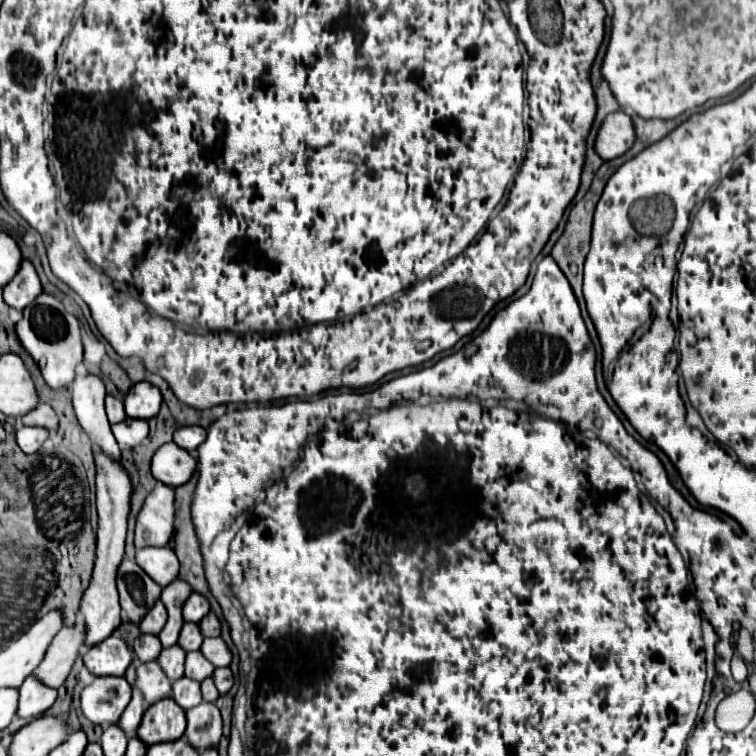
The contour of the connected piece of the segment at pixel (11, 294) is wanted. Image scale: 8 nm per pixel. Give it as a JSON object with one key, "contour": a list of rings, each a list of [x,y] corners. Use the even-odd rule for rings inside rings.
{"contour":[[[29,260],[21,262],[17,276],[3,288],[3,298],[11,308],[23,310],[43,292],[39,276]]]}

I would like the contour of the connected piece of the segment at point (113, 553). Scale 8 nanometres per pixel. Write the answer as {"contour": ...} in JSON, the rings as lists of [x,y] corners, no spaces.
{"contour":[[[95,450],[95,464],[97,464],[97,512],[99,512],[99,532],[97,532],[97,560],[93,568],[93,576],[89,588],[83,592],[79,602],[79,612],[83,614],[85,624],[85,646],[91,648],[105,638],[109,638],[119,626],[119,596],[115,590],[115,574],[117,566],[123,558],[125,534],[127,534],[127,516],[129,516],[129,496],[131,496],[131,482],[129,474],[121,468],[121,464],[111,462],[105,454]]]}

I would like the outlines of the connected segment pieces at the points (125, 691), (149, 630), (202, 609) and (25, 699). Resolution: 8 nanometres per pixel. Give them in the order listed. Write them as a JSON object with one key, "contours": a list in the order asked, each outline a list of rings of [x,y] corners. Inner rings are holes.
{"contours":[[[[97,676],[81,690],[83,716],[99,726],[117,724],[131,702],[131,684],[117,676]]],[[[157,600],[155,606],[143,616],[143,620],[139,624],[139,630],[145,632],[145,634],[159,634],[163,624],[165,624],[165,620],[167,620],[167,610],[165,610],[163,602]]],[[[191,594],[183,606],[183,620],[185,622],[199,622],[209,612],[209,604],[201,594]]],[[[29,676],[21,688],[19,688],[19,706],[17,716],[19,718],[39,718],[43,716],[55,702],[57,690],[43,686],[33,676]]]]}

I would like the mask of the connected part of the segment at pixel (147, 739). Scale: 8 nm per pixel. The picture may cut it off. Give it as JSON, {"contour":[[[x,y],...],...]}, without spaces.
{"contour":[[[171,698],[155,702],[143,714],[141,726],[137,730],[139,740],[147,746],[159,742],[173,742],[179,740],[185,732],[185,712],[175,706]]]}

